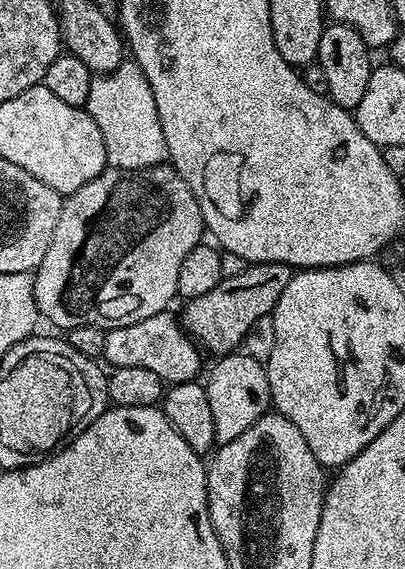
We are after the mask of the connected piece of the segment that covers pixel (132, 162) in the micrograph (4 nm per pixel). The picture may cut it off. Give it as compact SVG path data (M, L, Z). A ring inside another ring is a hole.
M126 61L111 73L94 77L84 108L95 125L99 125L99 133L103 133L109 167L138 171L166 162L169 150L165 144L163 129L159 125L159 109L155 105L155 97L151 93L147 77L136 63Z

